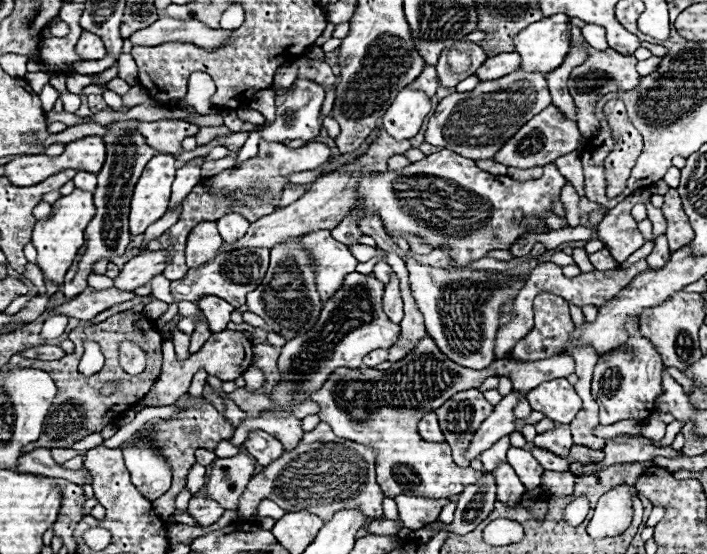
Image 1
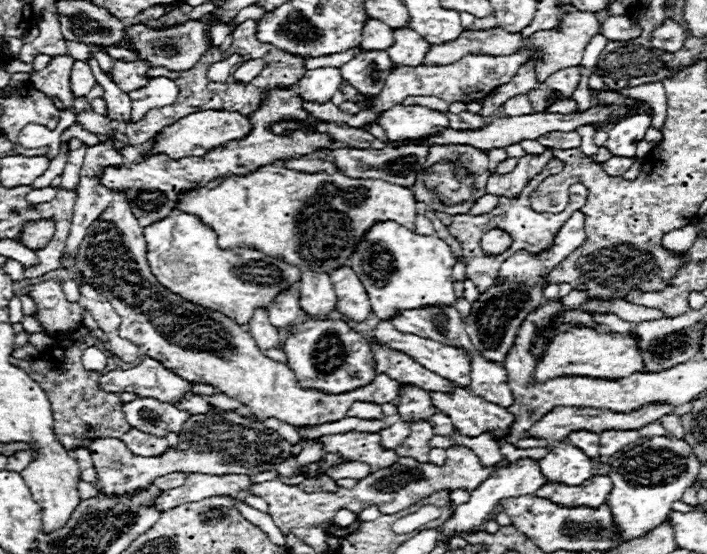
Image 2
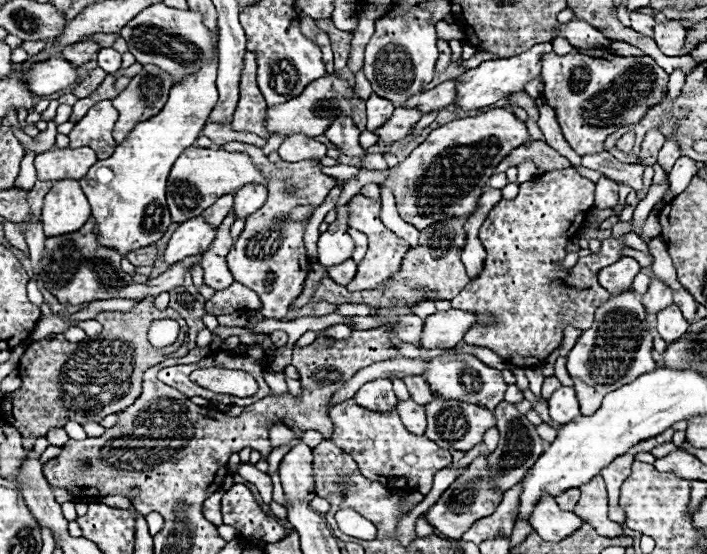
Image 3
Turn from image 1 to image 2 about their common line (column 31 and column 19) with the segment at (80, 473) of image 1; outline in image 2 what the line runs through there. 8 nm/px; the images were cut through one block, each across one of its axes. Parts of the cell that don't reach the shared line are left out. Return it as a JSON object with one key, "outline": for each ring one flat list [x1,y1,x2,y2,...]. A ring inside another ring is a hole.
{"outline":[[22,450,22,452,16,452,14,456,8,456,8,470,14,470,14,472,22,472,26,466,30,464,30,452]]}

